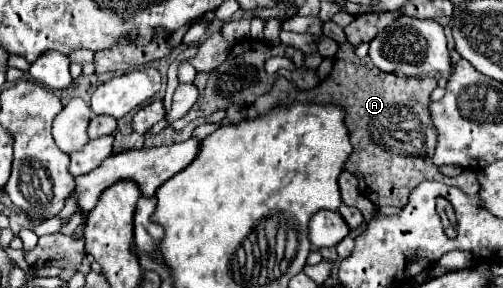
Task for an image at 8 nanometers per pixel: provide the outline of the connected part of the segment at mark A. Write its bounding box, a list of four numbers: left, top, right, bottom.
[248,43,478,207]

